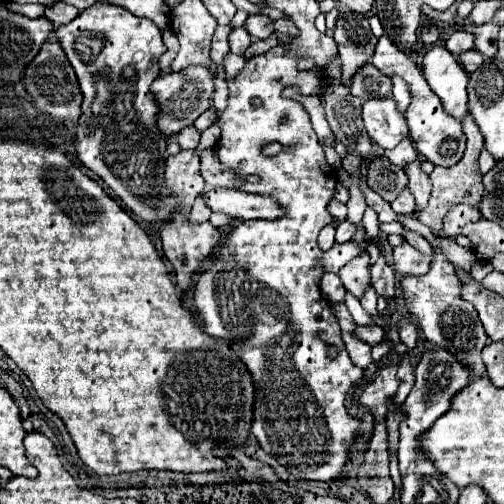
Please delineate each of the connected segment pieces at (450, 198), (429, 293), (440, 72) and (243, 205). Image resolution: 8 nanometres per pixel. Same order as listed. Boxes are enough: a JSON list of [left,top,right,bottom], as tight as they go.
[[417,114,485,234],[401,252,489,380],[421,46,467,120],[205,188,283,220]]

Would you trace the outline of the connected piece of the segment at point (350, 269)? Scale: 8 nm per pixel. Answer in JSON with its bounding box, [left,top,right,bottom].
[339,254,369,298]

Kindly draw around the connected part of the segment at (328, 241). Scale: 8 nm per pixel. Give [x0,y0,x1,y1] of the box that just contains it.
[317,224,335,252]

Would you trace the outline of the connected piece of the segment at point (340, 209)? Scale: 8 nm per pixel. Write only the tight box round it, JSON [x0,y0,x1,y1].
[327,200,347,222]

